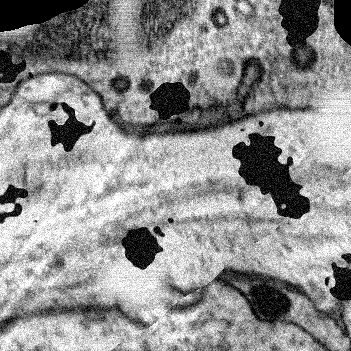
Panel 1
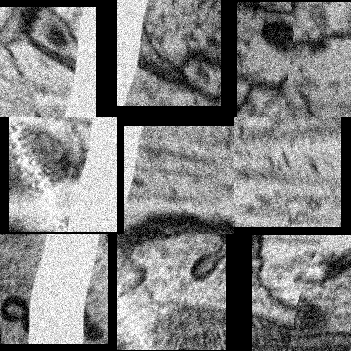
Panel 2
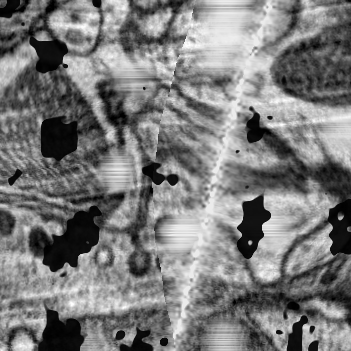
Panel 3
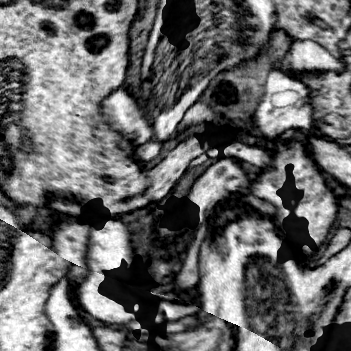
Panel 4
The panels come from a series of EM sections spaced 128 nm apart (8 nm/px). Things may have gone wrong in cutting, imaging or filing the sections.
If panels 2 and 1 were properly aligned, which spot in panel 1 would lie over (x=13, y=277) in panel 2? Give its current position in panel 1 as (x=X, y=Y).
(x=266, y=72)

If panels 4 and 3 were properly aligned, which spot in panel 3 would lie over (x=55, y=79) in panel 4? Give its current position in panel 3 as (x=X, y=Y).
(x=75, y=291)

